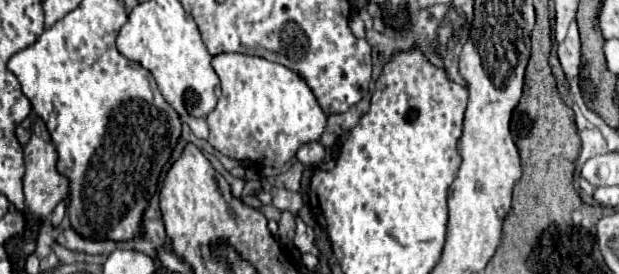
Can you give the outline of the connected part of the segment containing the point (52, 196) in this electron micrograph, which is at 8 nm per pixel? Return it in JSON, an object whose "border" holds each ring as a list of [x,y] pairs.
{"border":[[[36,118],[32,124],[32,136],[30,142],[24,146],[24,164],[26,164],[26,174],[24,174],[24,196],[26,196],[26,206],[30,208],[32,214],[46,218],[52,214],[56,204],[66,198],[70,182],[66,176],[58,172],[58,150],[54,148],[54,142],[50,140],[50,134],[46,130],[46,124],[42,118]]]}

